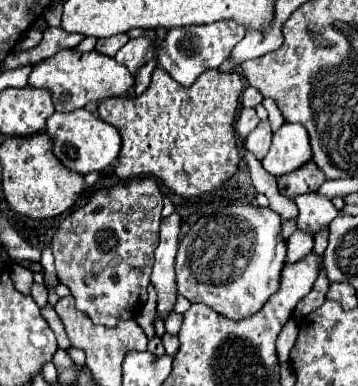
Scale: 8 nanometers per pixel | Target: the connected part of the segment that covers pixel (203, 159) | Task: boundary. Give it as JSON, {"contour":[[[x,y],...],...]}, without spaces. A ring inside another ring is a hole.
{"contour":[[[156,67],[152,75],[152,83],[144,95],[134,99],[126,99],[126,97],[104,99],[98,105],[98,115],[108,125],[116,127],[122,137],[122,149],[118,155],[118,163],[114,167],[116,177],[122,181],[136,179],[136,177],[160,179],[164,187],[168,187],[172,193],[184,199],[200,197],[204,193],[212,193],[220,189],[238,171],[240,165],[234,121],[236,121],[236,111],[242,91],[244,91],[242,79],[236,71],[220,73],[218,69],[214,71],[210,69],[208,73],[202,73],[192,87],[184,89],[182,85],[176,85],[176,81],[172,81],[172,77],[164,73],[164,69]]]}

